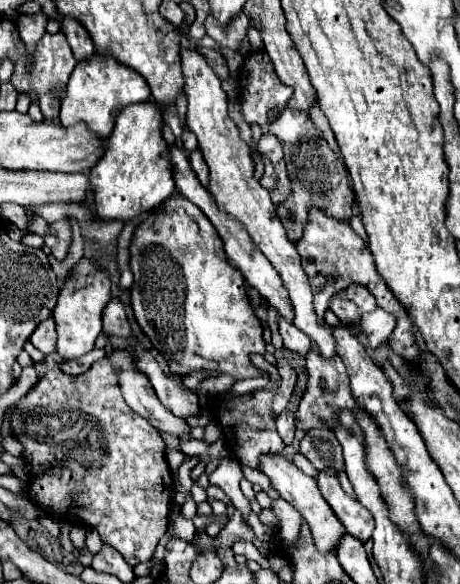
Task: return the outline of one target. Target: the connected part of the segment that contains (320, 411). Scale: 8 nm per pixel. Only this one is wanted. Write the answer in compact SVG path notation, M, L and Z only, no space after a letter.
M312 347L312 351L306 355L306 369L308 369L308 385L304 389L304 397L296 411L296 427L302 427L302 429L328 427L328 429L332 429L330 415L334 415L334 411L338 407L356 407L354 397L348 387L346 367L340 357L330 359L330 363L326 363L326 359L318 359L318 355L314 355L314 347Z

